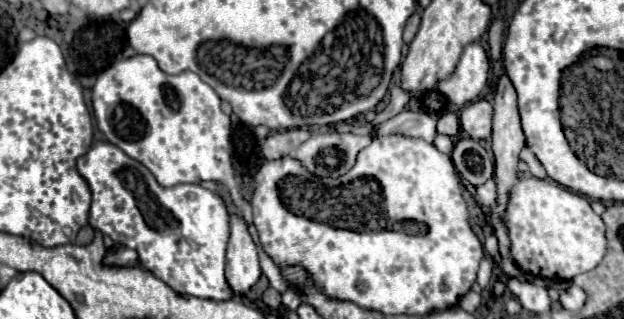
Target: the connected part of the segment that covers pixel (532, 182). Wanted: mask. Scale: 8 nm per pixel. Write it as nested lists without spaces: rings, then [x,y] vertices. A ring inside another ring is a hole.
[[[534,176],[520,178],[506,208],[506,226],[512,240],[512,258],[524,272],[552,280],[572,280],[582,272],[594,270],[606,254],[606,228],[598,214],[592,212],[582,194],[568,190],[552,180]]]

